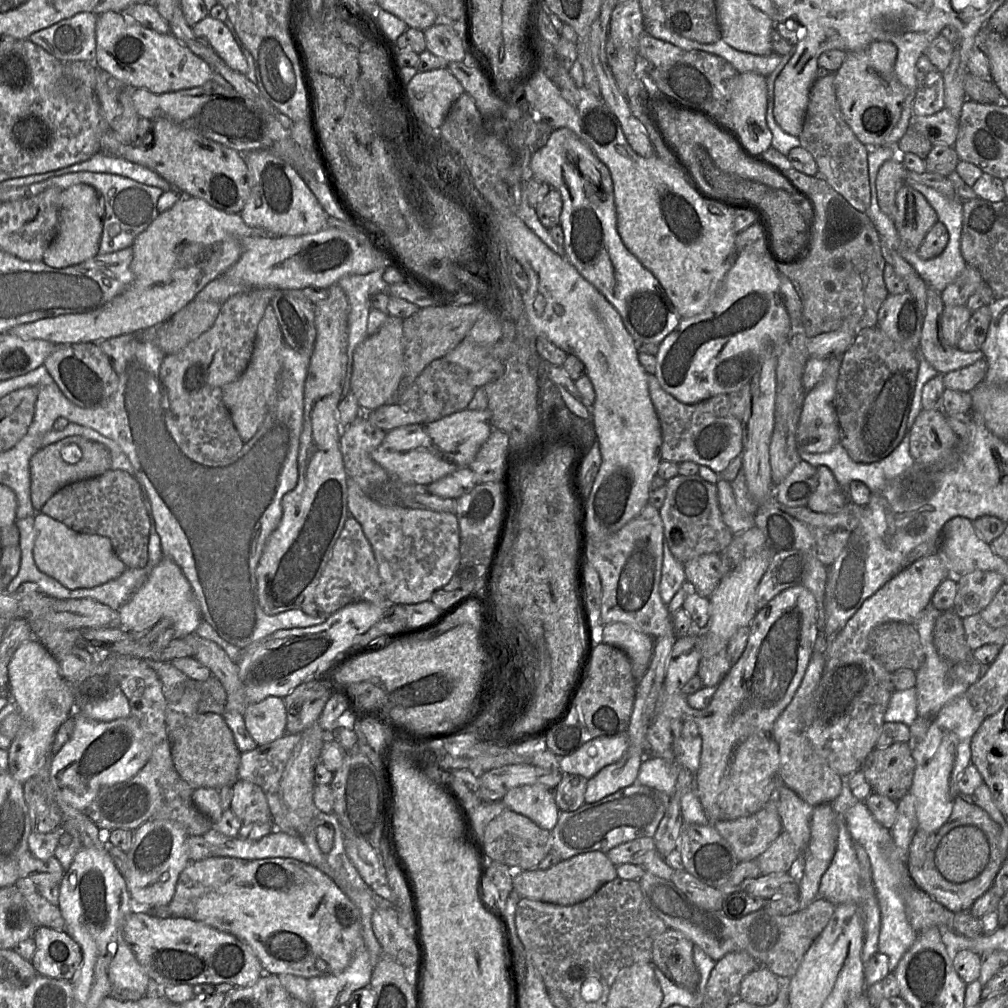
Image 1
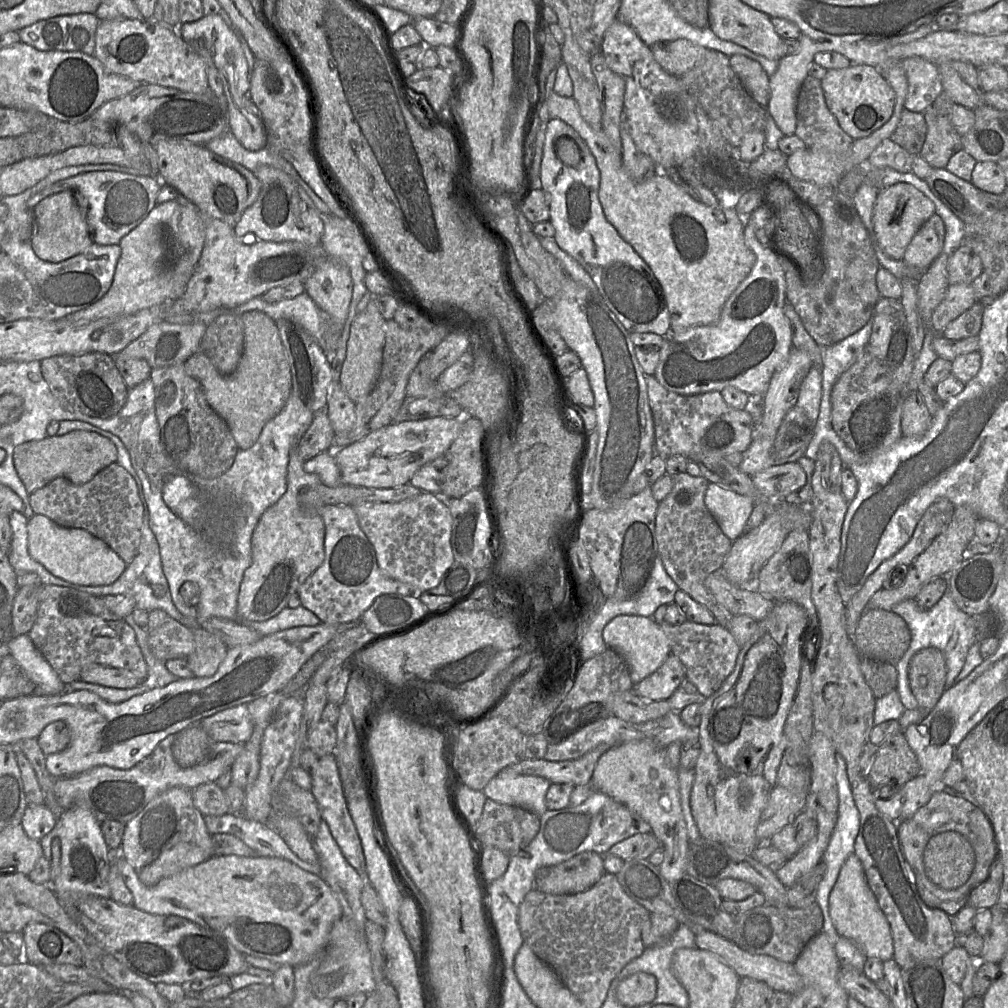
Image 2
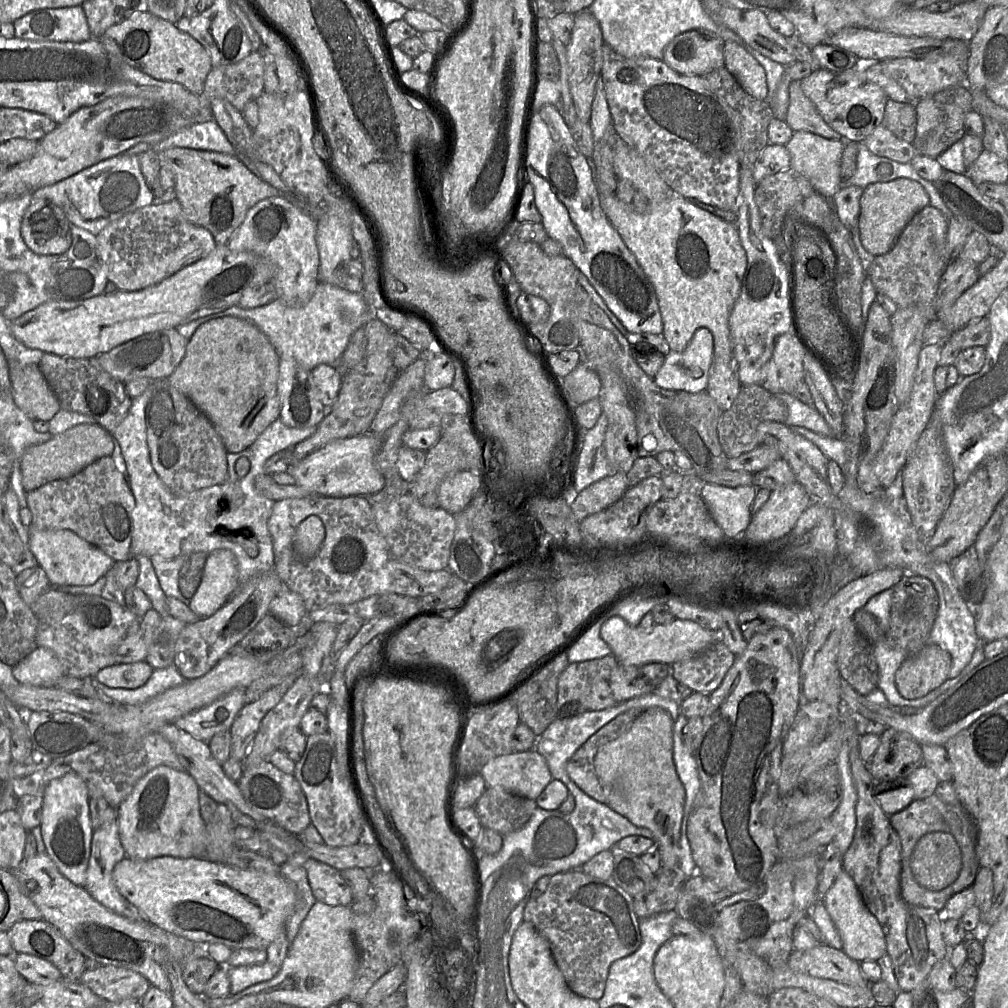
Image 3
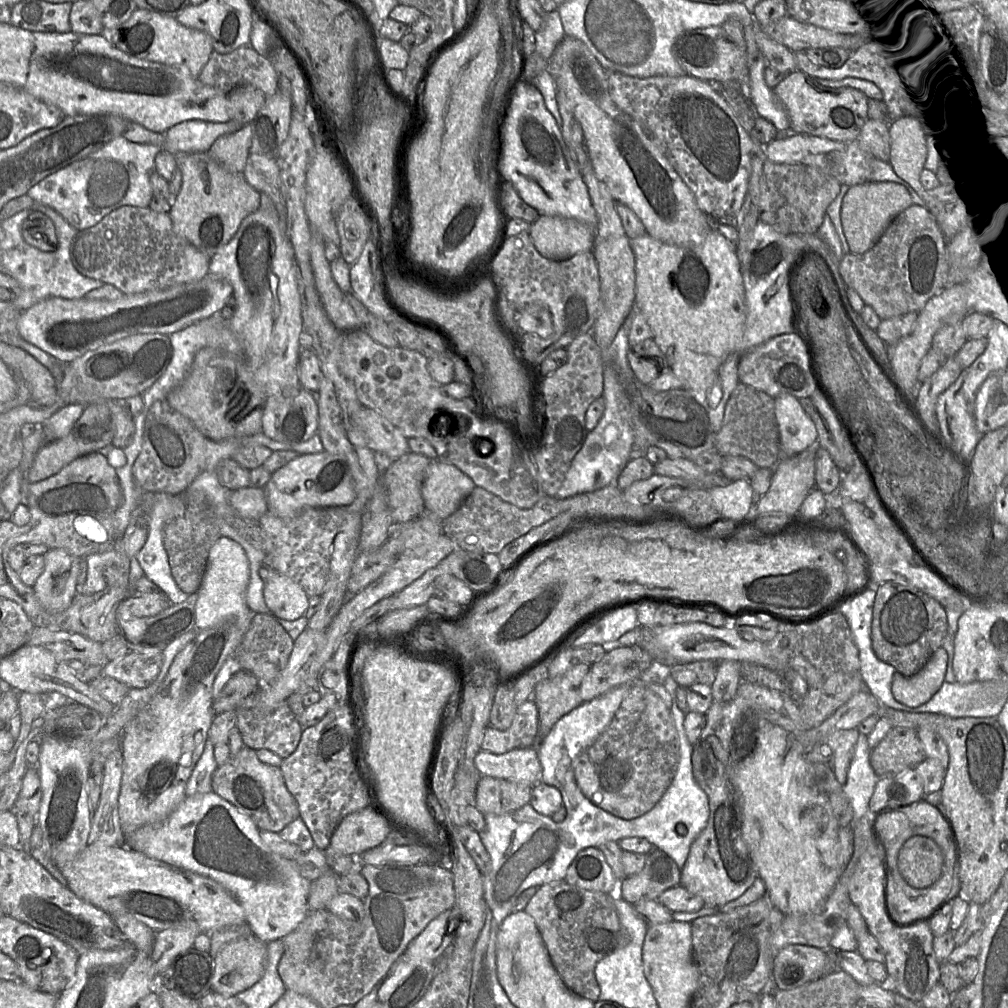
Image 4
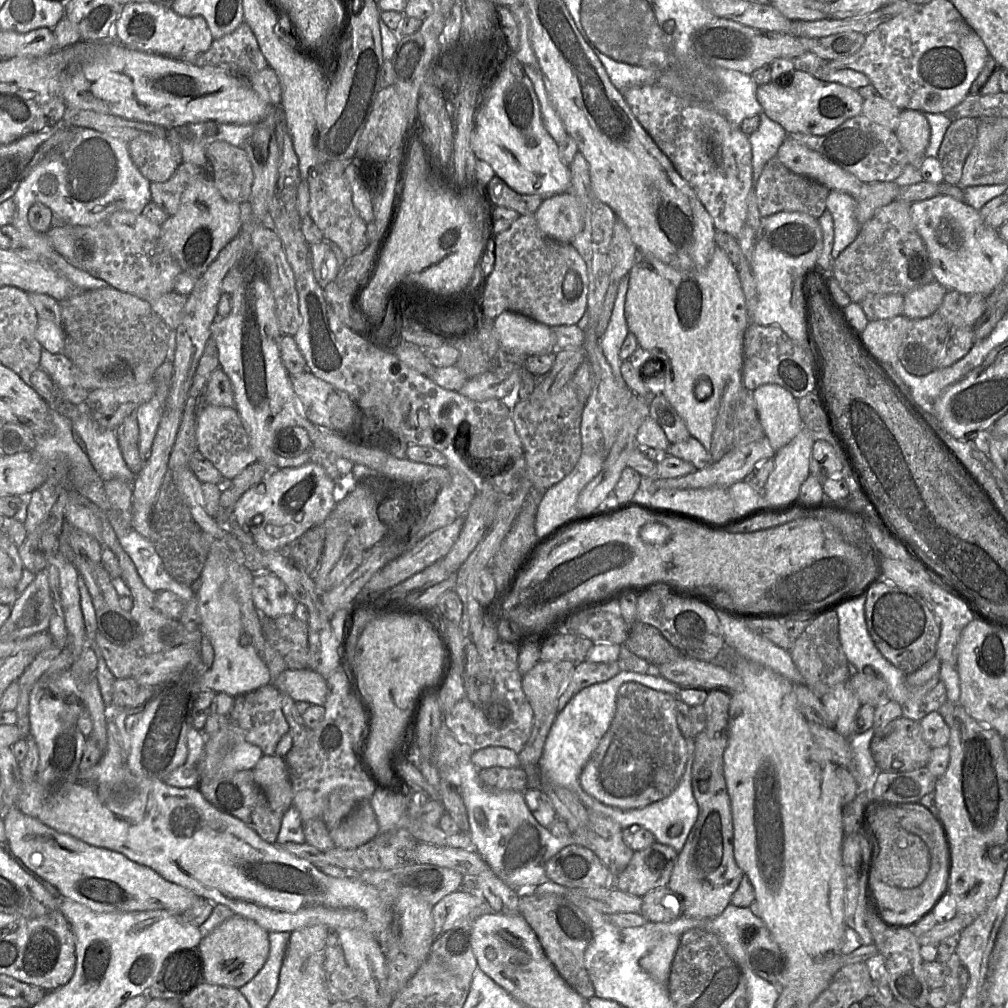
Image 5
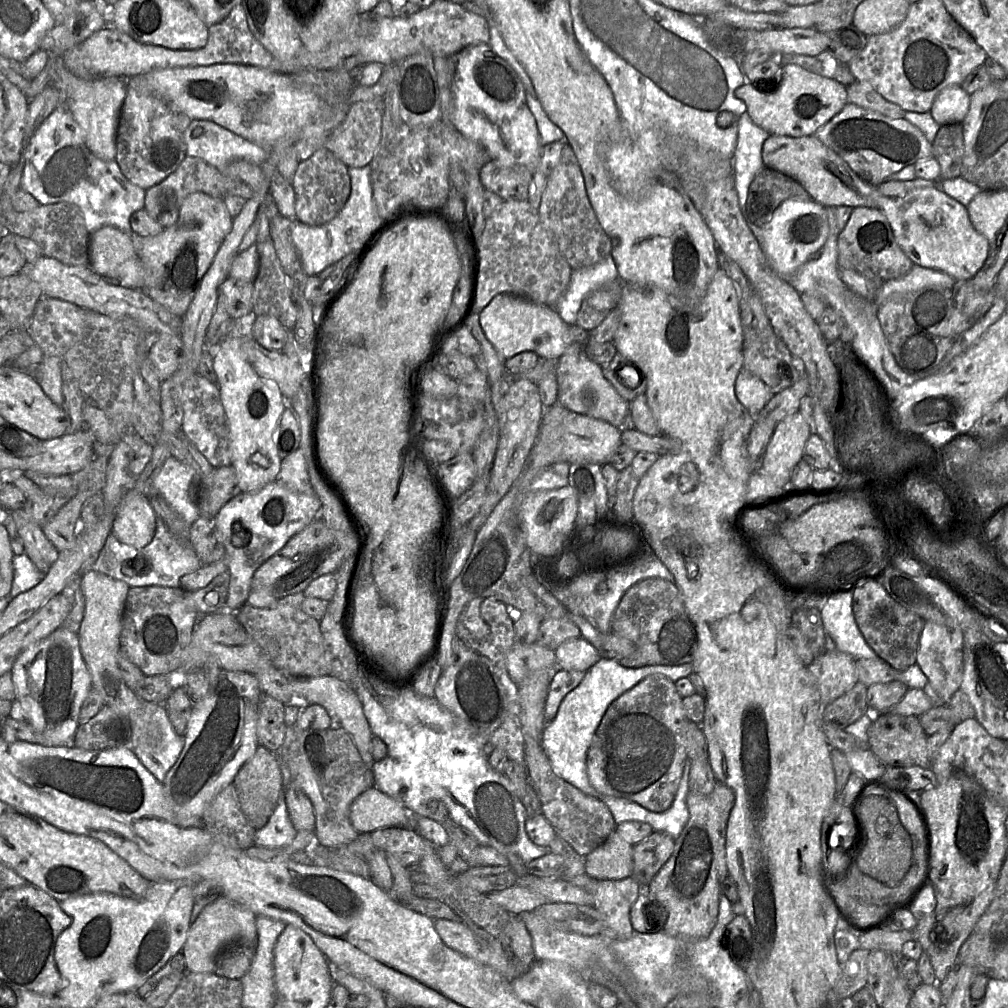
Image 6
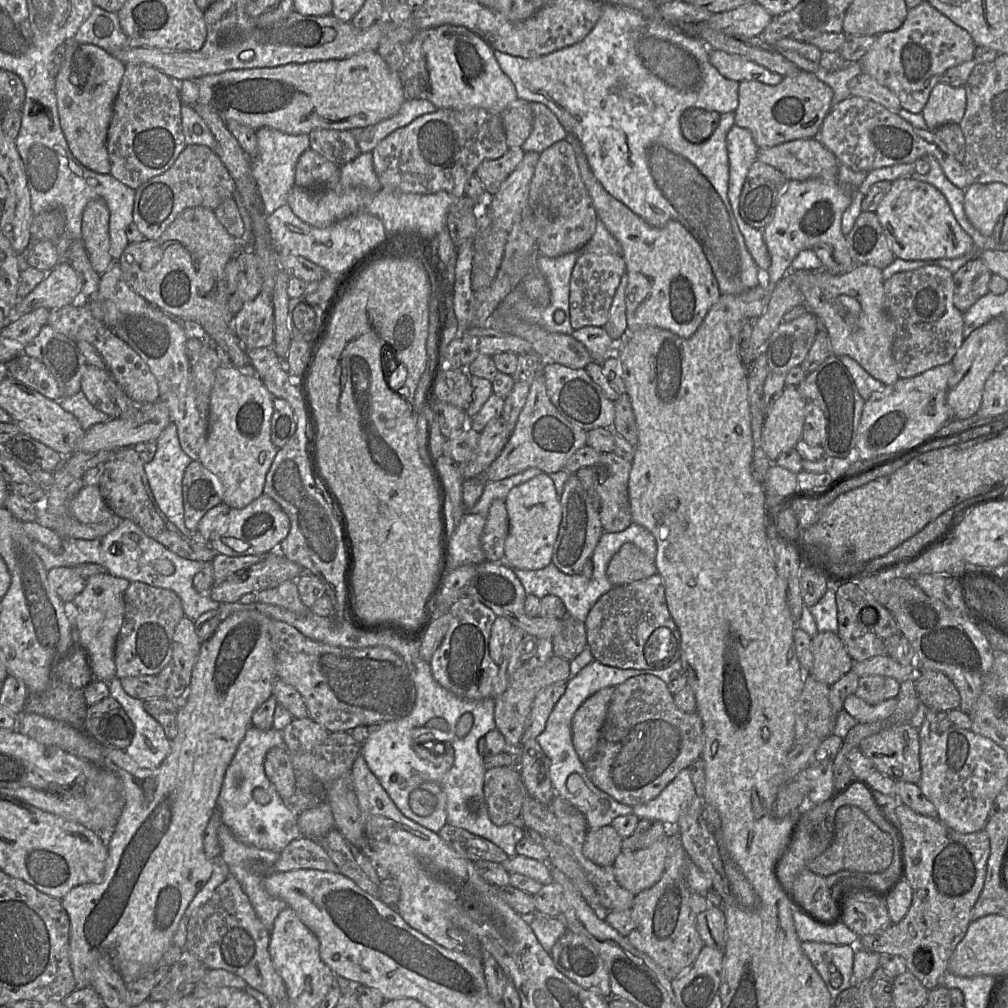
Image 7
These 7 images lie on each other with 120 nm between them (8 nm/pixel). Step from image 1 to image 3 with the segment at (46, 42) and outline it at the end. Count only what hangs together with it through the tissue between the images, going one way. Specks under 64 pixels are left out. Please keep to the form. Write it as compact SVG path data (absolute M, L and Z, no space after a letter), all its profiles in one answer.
M81 5L31 11L13 24L15 37L21 39L84 42L93 38Z

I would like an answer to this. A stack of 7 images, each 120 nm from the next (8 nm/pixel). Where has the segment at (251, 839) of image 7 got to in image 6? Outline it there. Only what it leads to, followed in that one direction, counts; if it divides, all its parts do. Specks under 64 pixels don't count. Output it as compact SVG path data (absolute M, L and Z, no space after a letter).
M282 797L268 822L261 829L256 830L254 844L264 848L288 847L294 841L297 833Z

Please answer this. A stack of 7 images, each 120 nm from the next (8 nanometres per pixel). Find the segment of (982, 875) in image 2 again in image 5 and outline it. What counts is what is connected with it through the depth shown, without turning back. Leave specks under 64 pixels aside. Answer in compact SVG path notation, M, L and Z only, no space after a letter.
M919 803L875 808L868 821L875 853L867 881L869 899L884 922L908 924L931 910L947 892L950 852L943 825Z

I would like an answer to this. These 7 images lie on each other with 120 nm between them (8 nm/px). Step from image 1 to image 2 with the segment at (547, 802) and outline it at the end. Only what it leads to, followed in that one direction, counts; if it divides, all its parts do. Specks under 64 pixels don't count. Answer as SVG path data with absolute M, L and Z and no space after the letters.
M500 772L490 780L483 792L487 799L521 807L541 817L548 811L545 798L551 784L539 776Z

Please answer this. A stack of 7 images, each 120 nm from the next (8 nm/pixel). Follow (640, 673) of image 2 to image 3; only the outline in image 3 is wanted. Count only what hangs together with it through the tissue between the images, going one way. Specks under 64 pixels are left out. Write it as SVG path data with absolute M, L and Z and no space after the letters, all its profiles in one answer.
M614 616L607 620L601 629L602 639L609 645L612 654L620 664L642 666L649 663L673 665L700 652L719 638L719 631L703 628L694 621L675 619L670 624L657 625L643 629L629 625L623 618Z

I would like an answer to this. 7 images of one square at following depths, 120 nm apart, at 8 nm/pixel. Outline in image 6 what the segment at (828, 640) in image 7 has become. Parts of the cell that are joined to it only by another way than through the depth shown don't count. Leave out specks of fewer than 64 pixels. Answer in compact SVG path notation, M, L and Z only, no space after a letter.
M838 649L817 655L808 669L817 683L823 705L844 695L858 682L856 660Z

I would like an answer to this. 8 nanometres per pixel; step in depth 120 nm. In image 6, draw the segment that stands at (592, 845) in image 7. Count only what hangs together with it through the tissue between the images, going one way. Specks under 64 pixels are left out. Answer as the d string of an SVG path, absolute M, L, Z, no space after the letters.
M615 831L584 857L586 873L597 879L621 880L632 876L633 846Z

